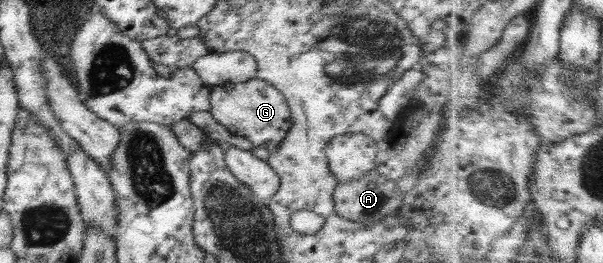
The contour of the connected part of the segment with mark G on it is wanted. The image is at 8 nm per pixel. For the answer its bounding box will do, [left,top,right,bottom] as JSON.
[209,76,291,149]

